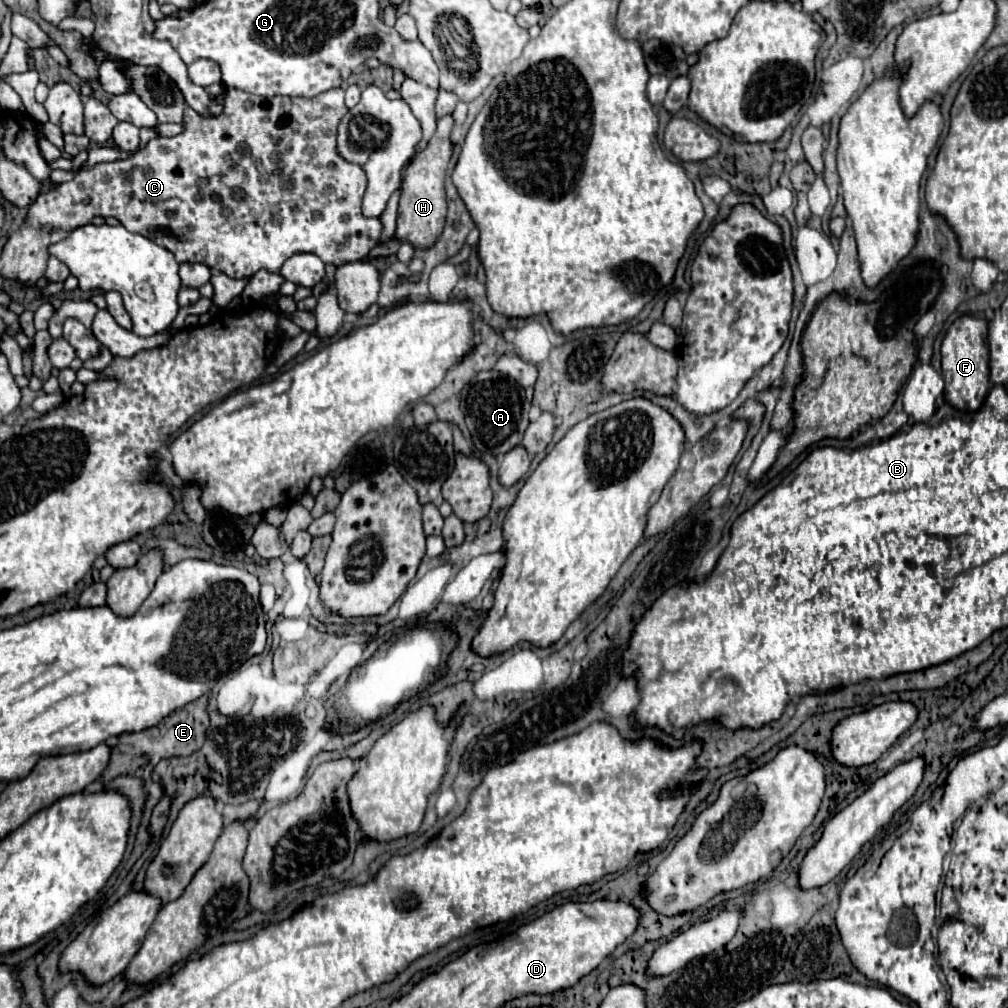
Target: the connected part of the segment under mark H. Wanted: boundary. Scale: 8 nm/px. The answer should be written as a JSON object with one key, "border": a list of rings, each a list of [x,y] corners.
{"border":[[[450,114],[438,118],[436,132],[430,138],[428,146],[414,156],[414,160],[410,162],[410,166],[402,176],[402,194],[400,194],[398,220],[396,220],[398,240],[406,240],[420,248],[430,248],[430,244],[434,244],[434,240],[438,240],[438,236],[442,234],[444,220],[446,220],[444,174],[452,156],[452,140],[450,140],[452,126],[454,126],[454,118]]]}

